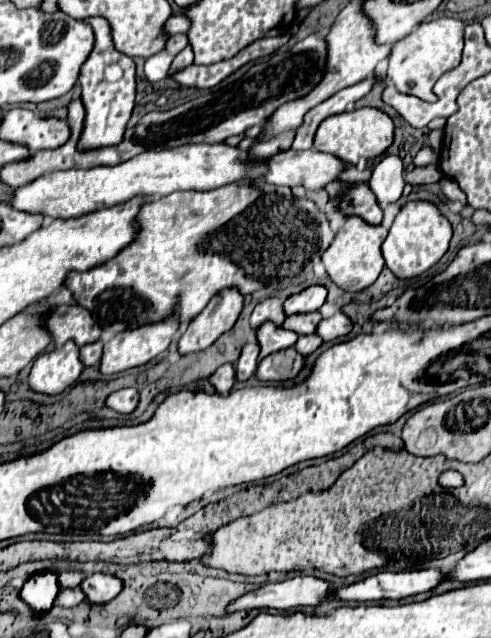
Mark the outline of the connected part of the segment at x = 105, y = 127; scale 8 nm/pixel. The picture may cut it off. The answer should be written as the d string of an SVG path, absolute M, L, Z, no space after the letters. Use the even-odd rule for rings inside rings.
M88 18L86 20L94 30L94 48L88 56L88 60L80 68L78 82L82 89L81 99L86 110L84 118L84 130L78 140L78 150L96 150L104 146L116 146L122 142L126 124L130 120L130 114L134 110L134 96L136 96L136 64L132 58L124 54L116 54L112 50L112 38L110 38L110 26L104 18ZM118 64L122 68L122 78L116 82L108 82L104 76L106 66Z

